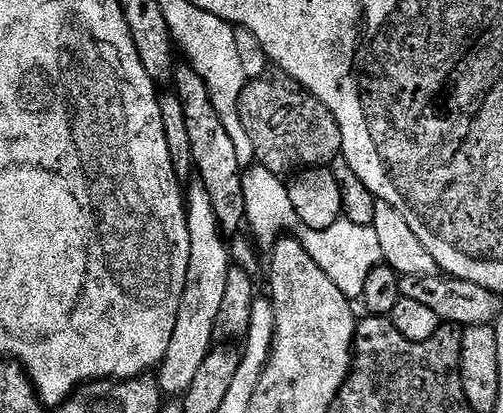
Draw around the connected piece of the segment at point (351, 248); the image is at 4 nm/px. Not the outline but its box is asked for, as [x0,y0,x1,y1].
[301,220,383,300]

